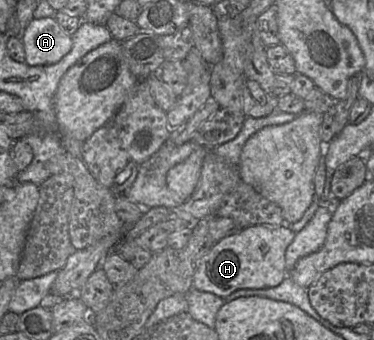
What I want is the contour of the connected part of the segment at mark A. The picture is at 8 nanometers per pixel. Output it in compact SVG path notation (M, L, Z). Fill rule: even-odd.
M54 17L34 18L26 27L22 41L25 50L25 62L30 66L56 64L72 49L72 36L69 36L59 26Z

